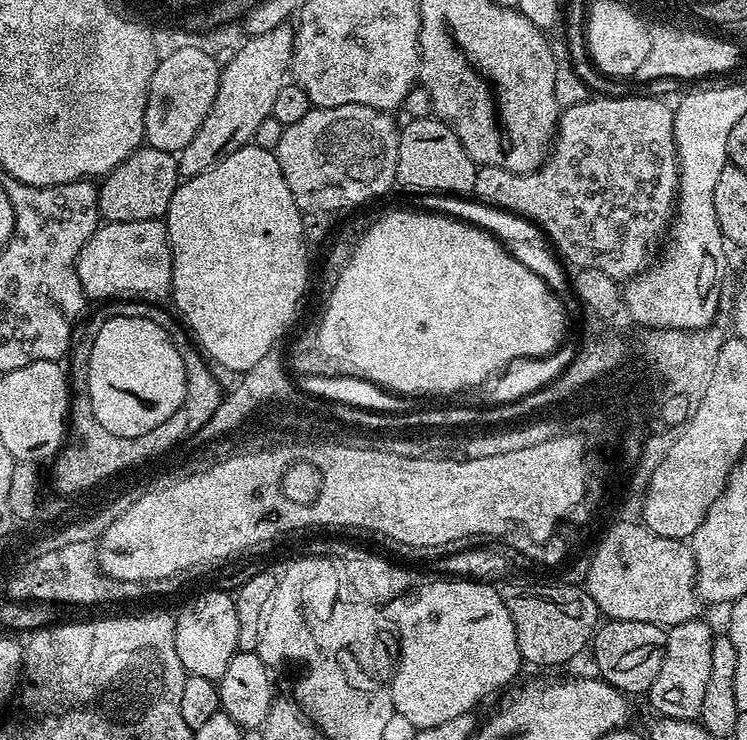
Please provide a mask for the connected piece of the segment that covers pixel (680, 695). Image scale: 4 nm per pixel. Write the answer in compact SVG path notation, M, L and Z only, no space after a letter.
M704 618L687 620L667 629L666 654L658 674L648 688L646 699L660 716L669 716L675 720L699 721L702 710L702 697L706 695L706 686L710 683L710 650L714 631Z

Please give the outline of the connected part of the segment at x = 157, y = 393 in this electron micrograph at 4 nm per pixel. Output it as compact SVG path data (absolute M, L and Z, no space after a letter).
M111 316L102 322L98 334L91 337L90 344L86 399L92 405L92 413L111 433L126 438L146 434L154 430L154 426L162 426L162 422L166 422L166 418L182 406L186 394L186 370L182 366L182 354L178 354L174 342L170 342L170 334L166 334L162 326L141 316Z

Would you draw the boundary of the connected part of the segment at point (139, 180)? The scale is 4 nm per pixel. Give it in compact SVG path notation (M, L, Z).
M141 146L135 148L114 171L98 184L98 206L107 223L142 222L167 217L170 198L181 183L177 157L166 150Z

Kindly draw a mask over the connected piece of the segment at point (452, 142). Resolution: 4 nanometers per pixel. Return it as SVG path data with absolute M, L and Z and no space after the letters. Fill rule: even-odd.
M425 118L409 119L408 125L399 129L398 166L396 184L417 188L417 193L468 194L472 192L478 165L462 146L458 134L443 120Z

